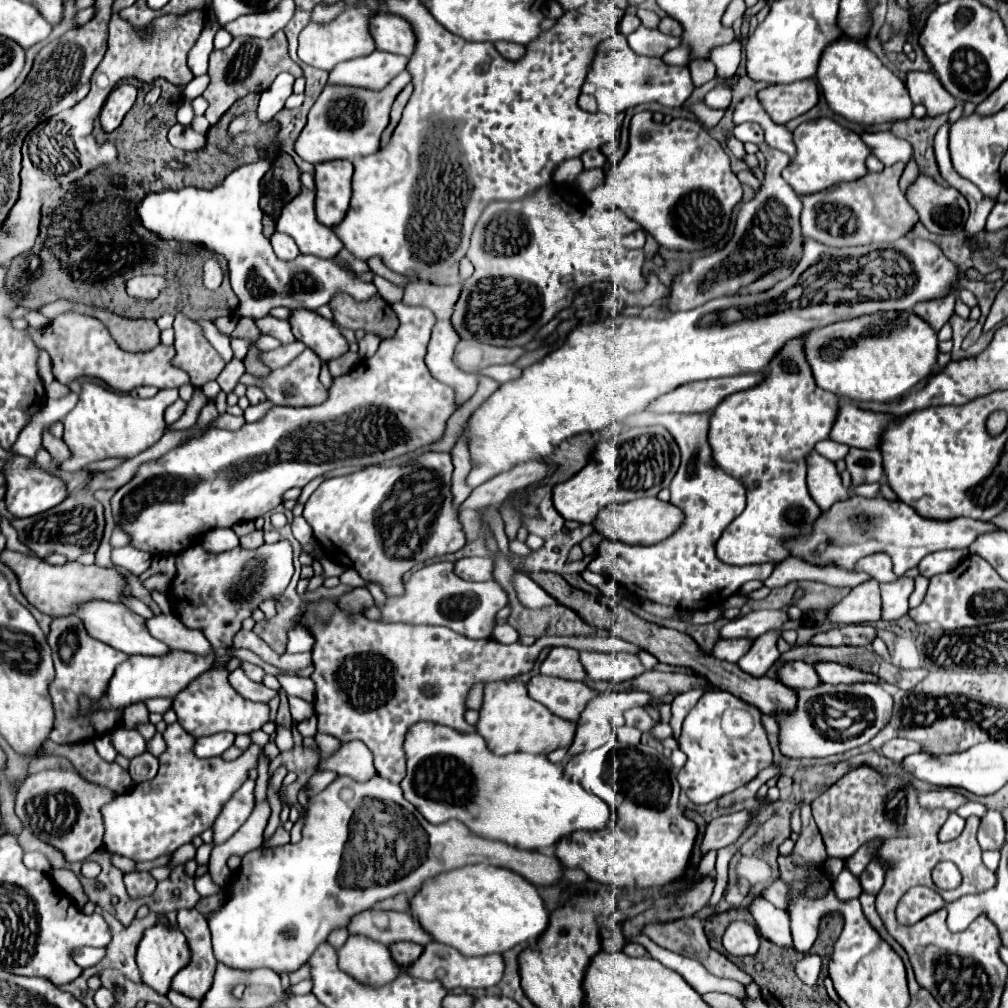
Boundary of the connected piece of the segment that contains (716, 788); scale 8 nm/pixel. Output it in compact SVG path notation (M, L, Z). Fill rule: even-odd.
M708 690L702 694L698 704L688 712L678 738L680 750L688 756L686 766L680 770L680 786L694 804L708 804L736 788L748 784L758 776L760 770L772 764L772 748L762 726L762 714L752 704L736 698L726 690ZM726 708L744 708L754 716L754 730L744 738L730 738L720 728L720 718Z

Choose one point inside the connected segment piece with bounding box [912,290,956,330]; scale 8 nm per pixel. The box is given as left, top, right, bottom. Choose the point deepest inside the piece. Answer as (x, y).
(937, 312)

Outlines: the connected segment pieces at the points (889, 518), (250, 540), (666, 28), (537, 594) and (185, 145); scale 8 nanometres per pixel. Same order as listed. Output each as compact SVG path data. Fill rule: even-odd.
M852 496L836 504L836 508L824 512L820 520L816 520L814 532L802 540L792 540L788 544L788 550L792 552L792 556L798 556L816 566L826 566L828 562L834 562L836 566L846 570L850 570L860 558L872 552L888 552L894 562L894 572L898 576L904 576L910 568L916 568L924 556L944 548L968 548L980 534L994 530L998 530L996 524L974 518L958 518L948 522L926 520L902 500L890 502L884 496ZM824 540L832 540L832 544L820 556L814 556L814 548Z
M256 530L256 532L252 532L252 534L248 534L248 536L242 536L240 538L240 546L242 548L258 548L258 546L262 546L264 544L264 540L262 540L262 530Z
M670 16L662 18L662 22L660 22L658 30L660 30L660 32L664 32L664 34L682 36L682 24L680 24L680 22L676 22L676 20L674 20L674 18L670 18Z
M514 574L512 576L512 586L516 588L516 594L518 594L518 600L522 606L526 608L546 608L546 606L554 606L558 604L548 592L544 592L530 576L526 574Z
M174 124L168 132L168 140L172 146L180 148L180 150L198 150L206 144L206 138L196 132L192 126L184 126L184 124Z

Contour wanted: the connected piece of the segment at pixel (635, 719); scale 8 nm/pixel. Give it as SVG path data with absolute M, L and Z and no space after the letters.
M634 707L624 713L625 722L627 725L634 725L642 732L647 732L656 724L642 707Z

